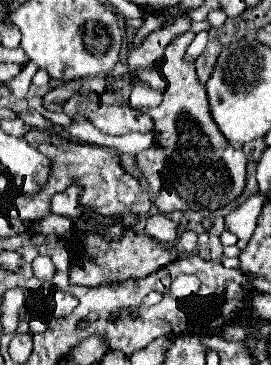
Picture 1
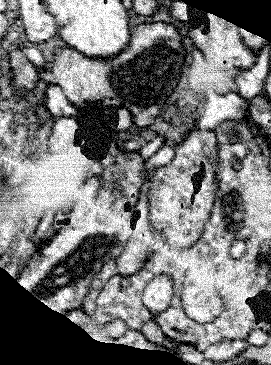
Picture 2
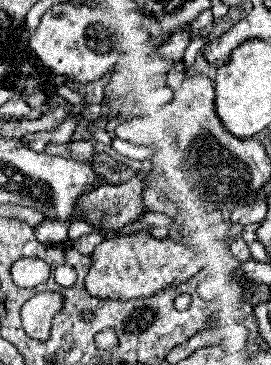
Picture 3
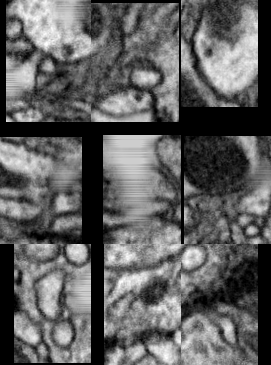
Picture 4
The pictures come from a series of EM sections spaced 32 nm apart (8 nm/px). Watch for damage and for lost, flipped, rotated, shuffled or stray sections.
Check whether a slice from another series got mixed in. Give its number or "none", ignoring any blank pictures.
none

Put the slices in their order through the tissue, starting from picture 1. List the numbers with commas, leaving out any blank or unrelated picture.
1, 4, 3, 2

